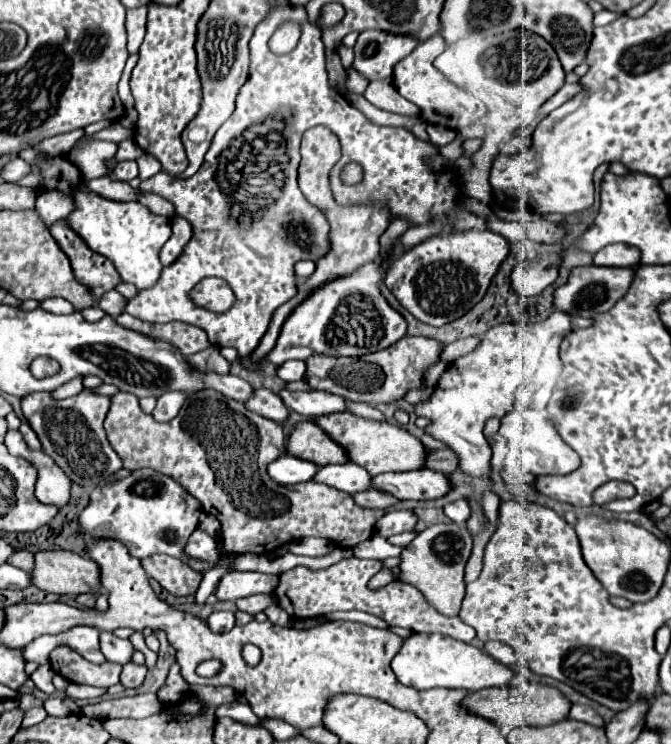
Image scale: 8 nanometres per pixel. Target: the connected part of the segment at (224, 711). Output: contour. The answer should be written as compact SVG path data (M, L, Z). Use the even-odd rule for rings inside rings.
M239 701L219 705L215 709L215 715L217 717L231 717L231 719L241 721L241 723L247 723L247 725L259 725L259 717L251 711L251 707L245 705L245 703L239 703Z

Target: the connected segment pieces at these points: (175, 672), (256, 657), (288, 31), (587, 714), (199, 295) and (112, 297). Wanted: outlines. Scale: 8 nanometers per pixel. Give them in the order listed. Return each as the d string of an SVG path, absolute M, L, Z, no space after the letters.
M175 663L175 665L171 667L171 673L169 673L169 677L167 677L167 683L161 687L161 691L157 693L157 697L159 697L159 703L161 703L161 705L171 705L171 703L181 701L181 697L183 697L187 691L189 691L189 683L181 677L181 669L179 669L179 665Z
M247 644L242 649L242 656L250 666L255 666L261 659L261 651L258 647Z
M288 21L275 31L269 40L269 47L276 54L287 54L296 47L299 37L300 30L297 26L290 26Z
M573 705L569 715L569 719L577 719L577 721L583 721L583 723L589 723L589 725L599 725L603 727L603 719L587 705Z
M203 279L193 291L191 297L197 305L207 307L211 311L227 311L233 305L233 293L221 279Z
M107 291L107 293L99 299L99 309L105 311L107 315L111 315L111 317L117 317L117 315L123 313L125 301L127 301L127 299L125 299L121 293L117 293L117 291Z

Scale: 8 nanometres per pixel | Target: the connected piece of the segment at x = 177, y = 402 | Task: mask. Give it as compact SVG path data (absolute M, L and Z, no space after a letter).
M167 391L165 395L161 395L161 397L157 399L157 407L153 409L151 415L153 415L157 421L173 419L173 417L177 415L177 411L181 409L181 405L183 405L185 399L187 399L187 395L181 393L181 391Z

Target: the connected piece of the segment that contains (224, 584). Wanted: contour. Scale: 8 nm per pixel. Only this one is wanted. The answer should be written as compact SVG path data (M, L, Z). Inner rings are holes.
M229 571L217 585L215 595L219 601L235 601L249 595L273 593L279 583L277 575L253 571Z

